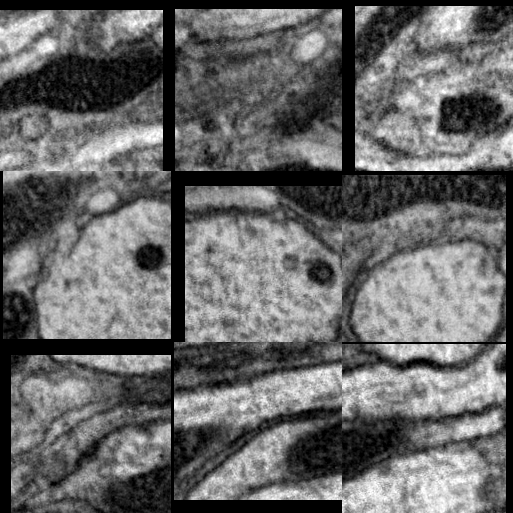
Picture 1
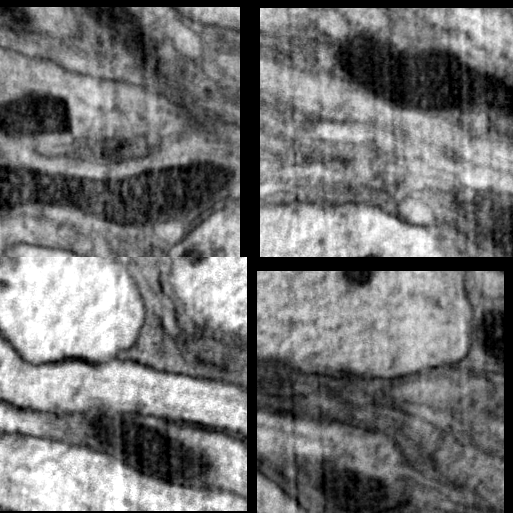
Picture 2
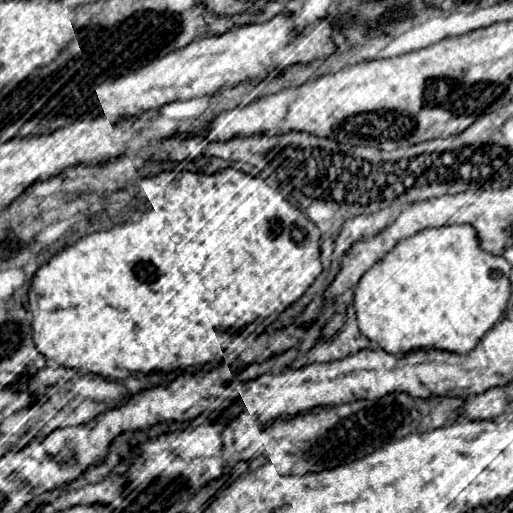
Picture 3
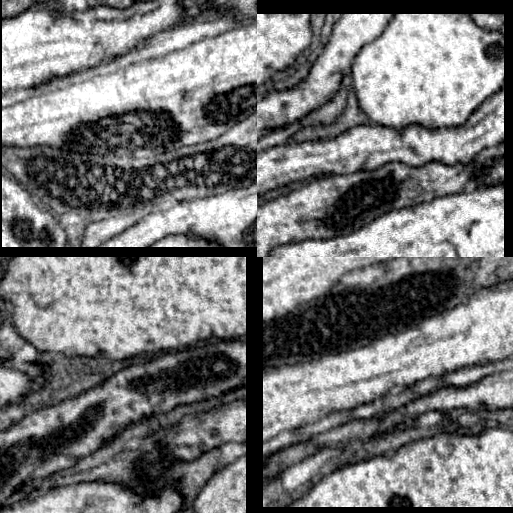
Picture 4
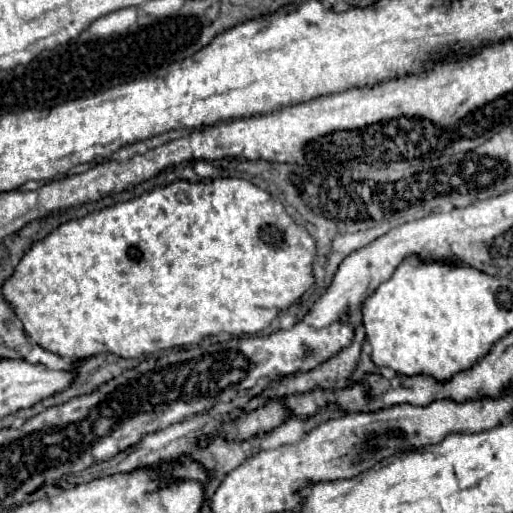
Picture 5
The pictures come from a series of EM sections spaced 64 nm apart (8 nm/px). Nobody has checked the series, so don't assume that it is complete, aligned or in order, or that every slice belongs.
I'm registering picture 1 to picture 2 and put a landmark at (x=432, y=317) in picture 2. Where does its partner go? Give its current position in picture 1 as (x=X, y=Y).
(x=72, y=300)

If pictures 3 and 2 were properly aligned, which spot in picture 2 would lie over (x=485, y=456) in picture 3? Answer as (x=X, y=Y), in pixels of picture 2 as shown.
(x=12, y=468)

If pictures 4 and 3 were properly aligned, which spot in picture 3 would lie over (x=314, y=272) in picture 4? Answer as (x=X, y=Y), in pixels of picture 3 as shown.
(x=56, y=37)

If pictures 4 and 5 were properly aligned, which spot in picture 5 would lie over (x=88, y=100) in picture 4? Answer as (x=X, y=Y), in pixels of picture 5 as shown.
(x=343, y=110)

